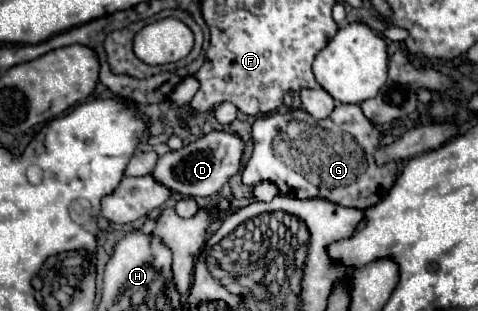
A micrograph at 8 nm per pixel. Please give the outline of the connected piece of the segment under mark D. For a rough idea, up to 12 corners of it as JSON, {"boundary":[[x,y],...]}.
{"boundary":[[212,130],[158,158],[154,178],[212,196],[240,172],[244,140]]}

